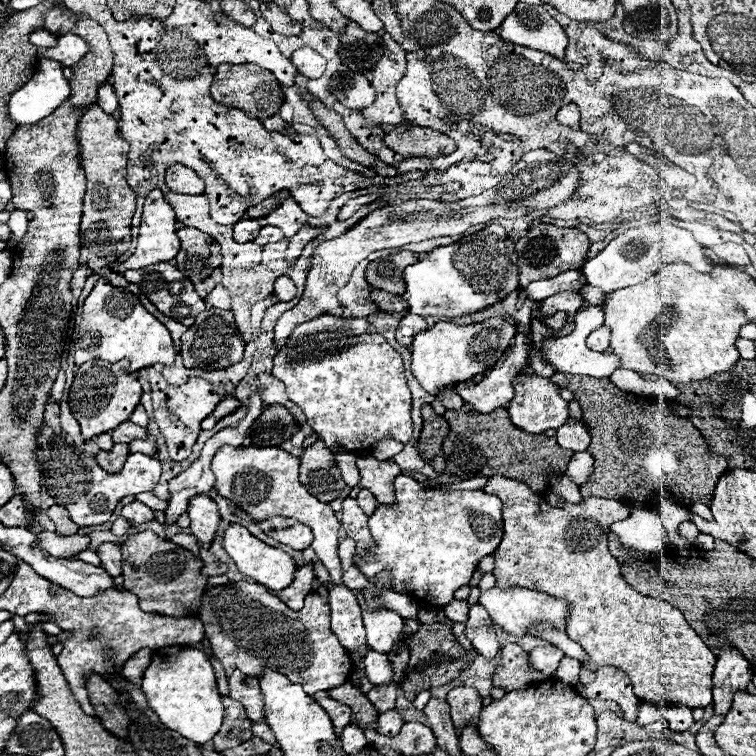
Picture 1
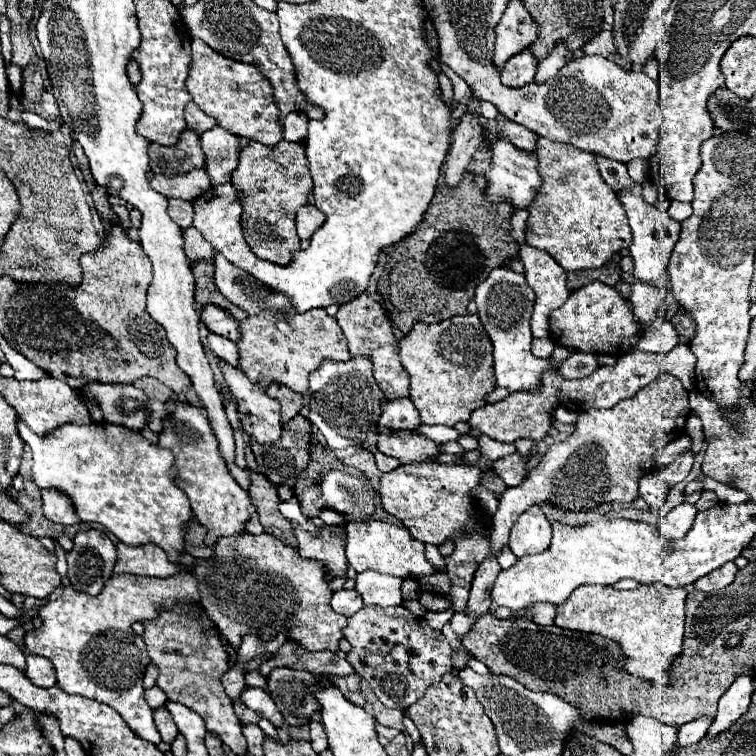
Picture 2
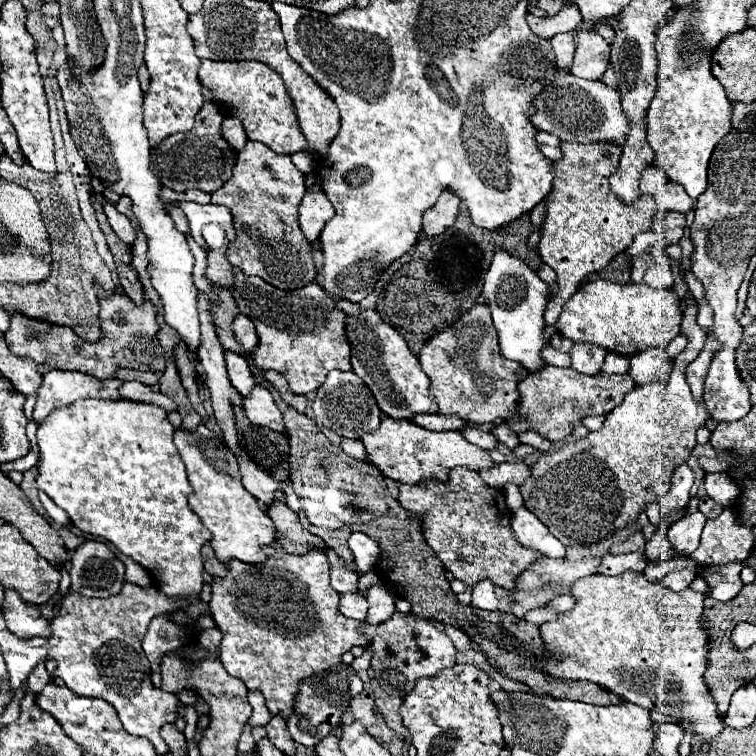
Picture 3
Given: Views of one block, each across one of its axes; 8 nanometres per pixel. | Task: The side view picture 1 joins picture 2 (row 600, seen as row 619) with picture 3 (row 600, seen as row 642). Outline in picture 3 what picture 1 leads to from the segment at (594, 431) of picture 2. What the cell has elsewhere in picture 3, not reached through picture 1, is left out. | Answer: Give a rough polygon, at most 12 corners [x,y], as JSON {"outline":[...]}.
{"outline":[[482,580],[474,586],[472,606],[498,610],[494,584]]}

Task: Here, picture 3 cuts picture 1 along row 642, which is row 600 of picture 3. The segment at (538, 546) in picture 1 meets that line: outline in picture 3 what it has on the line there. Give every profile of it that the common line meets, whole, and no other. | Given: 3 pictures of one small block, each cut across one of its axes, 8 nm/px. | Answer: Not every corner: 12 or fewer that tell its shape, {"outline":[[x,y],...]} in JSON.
{"outline":[[584,576],[536,670],[714,742],[706,594]]}

